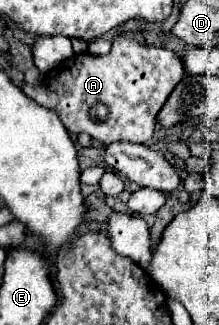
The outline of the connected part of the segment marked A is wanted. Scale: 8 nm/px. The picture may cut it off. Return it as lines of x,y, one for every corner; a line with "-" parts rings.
114,37
110,53
106,53
102,57
96,57
90,53
72,55
70,59
66,59
64,63
60,63
58,67
48,71
44,75
42,83
38,83
38,85
24,83
22,91
30,99
34,99
50,109
56,109
64,127
74,135
88,133
92,139
98,139
104,145
110,145
116,141
146,143
154,133
158,111
166,103
172,89
180,83
182,75
184,75
184,65
174,51
170,51
166,47
148,47
148,45
142,45
128,37

